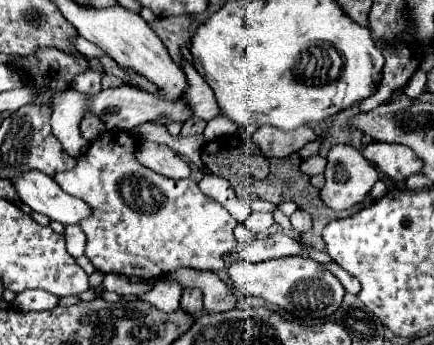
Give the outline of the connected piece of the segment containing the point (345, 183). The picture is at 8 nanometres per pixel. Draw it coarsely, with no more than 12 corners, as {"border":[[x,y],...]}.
{"border":[[330,148],[320,198],[360,204],[380,178],[356,148]]}

